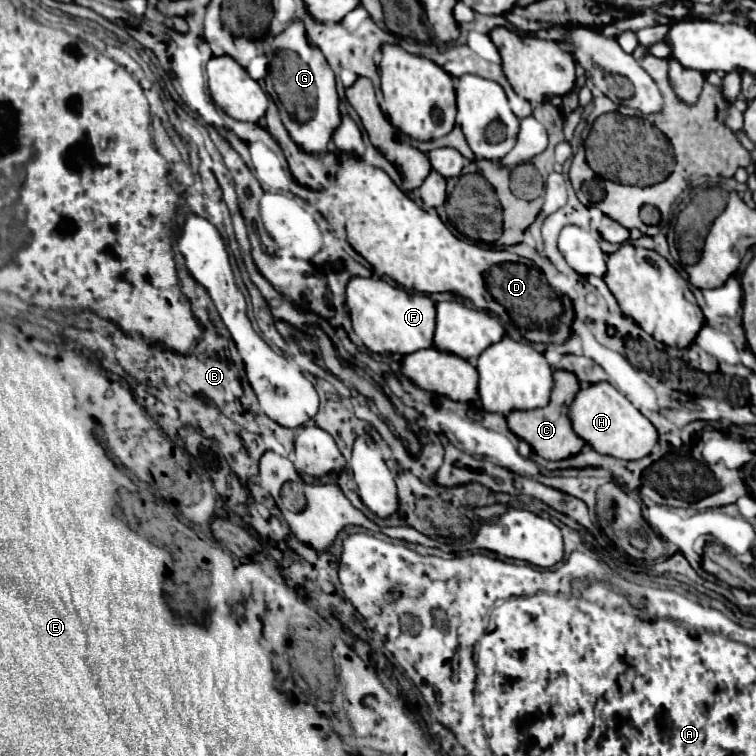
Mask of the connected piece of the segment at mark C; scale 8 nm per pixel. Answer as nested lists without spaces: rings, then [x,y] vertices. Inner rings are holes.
[[[554,370],[554,388],[552,388],[552,398],[546,408],[534,408],[526,412],[510,412],[506,416],[508,428],[522,440],[526,440],[536,454],[540,454],[546,460],[564,460],[568,456],[578,454],[586,442],[574,432],[572,422],[570,422],[570,406],[580,392],[580,382],[576,374],[568,370]]]

